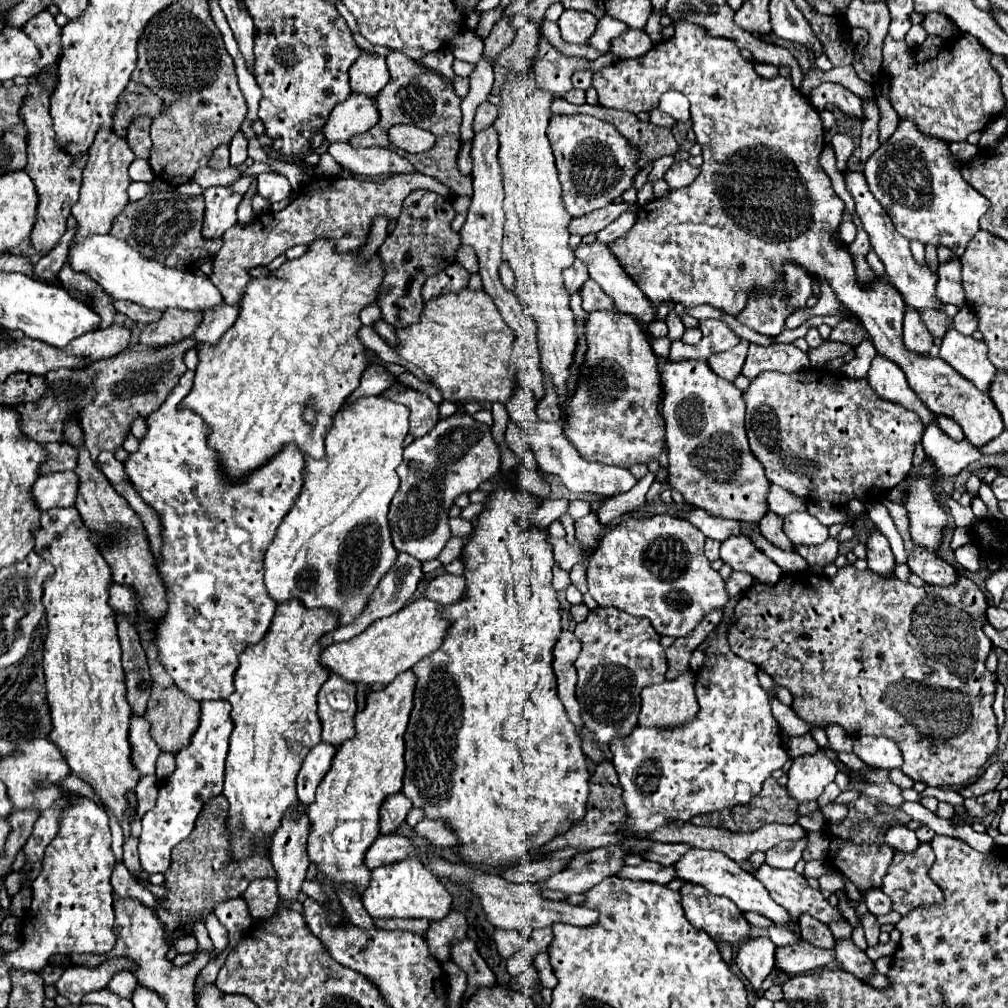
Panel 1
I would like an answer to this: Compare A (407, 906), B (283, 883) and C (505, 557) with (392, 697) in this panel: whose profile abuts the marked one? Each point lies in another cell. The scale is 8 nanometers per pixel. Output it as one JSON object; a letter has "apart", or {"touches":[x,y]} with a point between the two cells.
{"A":{"touches":[368,885]},"B":{"touches":[306,835]},"C":{"touches":[406,727]}}

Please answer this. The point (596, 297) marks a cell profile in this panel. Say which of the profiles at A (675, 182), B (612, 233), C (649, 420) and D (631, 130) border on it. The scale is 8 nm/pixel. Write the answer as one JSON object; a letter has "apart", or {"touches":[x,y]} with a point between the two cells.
{"A":"apart","B":"apart","C":{"touches":[600,309]},"D":"apart"}

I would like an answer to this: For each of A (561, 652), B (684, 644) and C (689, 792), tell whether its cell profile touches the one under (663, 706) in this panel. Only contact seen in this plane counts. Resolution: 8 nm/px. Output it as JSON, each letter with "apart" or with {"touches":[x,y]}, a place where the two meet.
{"A":"apart","B":{"touches":[677,676]},"C":{"touches":[680,725]}}

